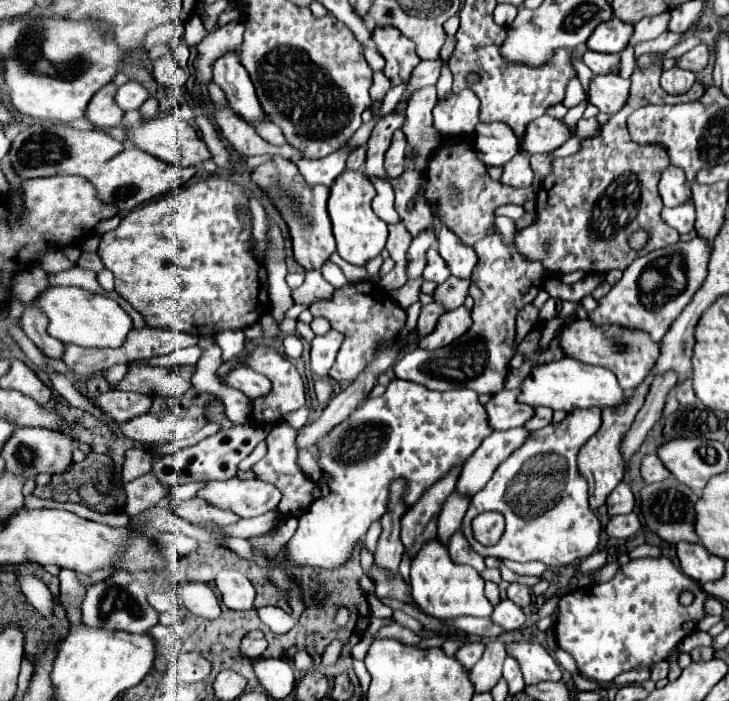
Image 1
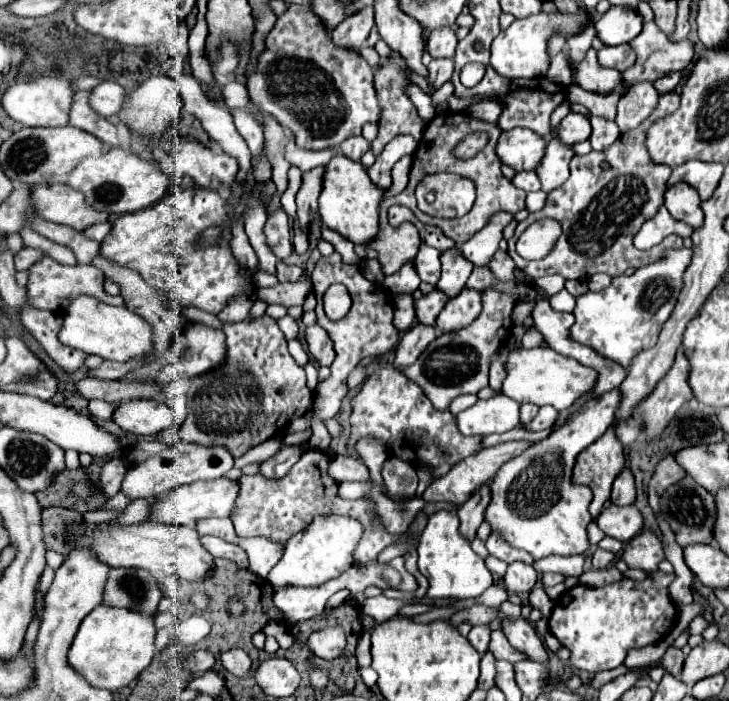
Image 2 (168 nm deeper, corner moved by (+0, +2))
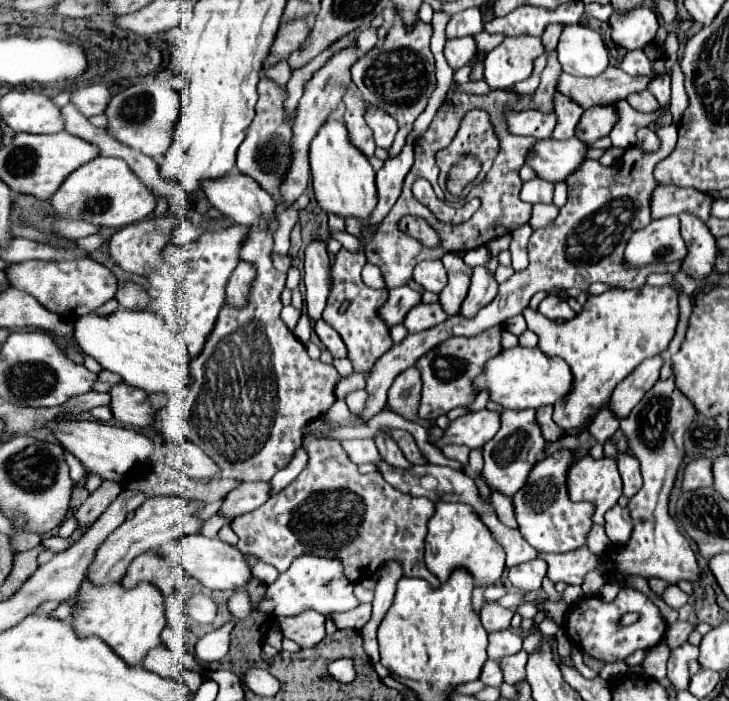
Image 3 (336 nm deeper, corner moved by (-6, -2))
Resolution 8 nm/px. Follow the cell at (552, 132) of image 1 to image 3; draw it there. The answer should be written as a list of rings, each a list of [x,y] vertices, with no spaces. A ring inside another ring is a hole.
[[[594,105],[582,113],[574,135],[586,145],[592,145],[612,131],[616,119],[616,109],[612,105]]]

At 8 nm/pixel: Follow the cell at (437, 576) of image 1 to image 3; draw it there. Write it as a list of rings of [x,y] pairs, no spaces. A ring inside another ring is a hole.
[[[436,503],[436,513],[428,521],[426,535],[426,555],[424,563],[430,573],[434,573],[440,583],[456,569],[464,569],[474,579],[476,587],[496,585],[504,571],[504,551],[494,543],[490,529],[476,517],[474,509],[464,503]]]

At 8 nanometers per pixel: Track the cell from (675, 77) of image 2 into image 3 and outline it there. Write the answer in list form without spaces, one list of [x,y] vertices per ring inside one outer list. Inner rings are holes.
[[[662,75],[660,79],[654,79],[652,85],[648,85],[648,91],[656,97],[660,105],[666,105],[671,100],[671,77]]]

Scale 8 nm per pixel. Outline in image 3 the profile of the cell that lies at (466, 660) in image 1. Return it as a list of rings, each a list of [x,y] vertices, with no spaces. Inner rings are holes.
[[[486,603],[480,611],[480,619],[482,619],[482,627],[486,629],[486,633],[496,633],[500,629],[506,629],[510,625],[510,619],[512,619],[512,611],[506,609],[506,607],[500,607],[496,603]]]

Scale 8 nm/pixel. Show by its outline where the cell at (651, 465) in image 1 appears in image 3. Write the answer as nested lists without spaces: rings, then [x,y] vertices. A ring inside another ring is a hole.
[[[694,459],[684,467],[684,479],[682,479],[682,491],[694,491],[700,487],[712,485],[712,473],[710,473],[710,459]]]

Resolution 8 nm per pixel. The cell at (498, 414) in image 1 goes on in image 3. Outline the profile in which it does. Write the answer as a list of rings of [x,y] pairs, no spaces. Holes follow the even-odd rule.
[[[472,411],[464,417],[458,417],[456,421],[450,421],[446,433],[442,439],[436,441],[436,447],[442,447],[446,443],[466,445],[470,449],[482,447],[486,441],[490,441],[500,429],[500,413],[498,411]]]

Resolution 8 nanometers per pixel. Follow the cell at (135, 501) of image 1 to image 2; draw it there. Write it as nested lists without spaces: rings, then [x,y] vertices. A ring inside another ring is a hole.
[[[118,493],[116,497],[108,499],[100,509],[104,509],[104,511],[114,511],[114,509],[118,509],[118,511],[120,511],[120,509],[124,509],[128,503],[130,503],[130,499],[126,499],[122,493]]]

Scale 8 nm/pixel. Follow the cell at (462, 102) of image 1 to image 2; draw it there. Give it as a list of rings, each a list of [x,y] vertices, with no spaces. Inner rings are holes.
[[[488,99],[480,105],[474,105],[470,107],[470,113],[476,115],[478,119],[484,119],[484,121],[490,121],[490,123],[496,123],[500,113],[502,113],[502,103],[496,101],[496,99]]]

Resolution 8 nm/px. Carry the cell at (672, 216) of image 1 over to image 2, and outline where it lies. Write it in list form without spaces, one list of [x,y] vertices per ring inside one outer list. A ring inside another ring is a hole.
[[[662,205],[650,221],[644,221],[644,225],[640,227],[640,231],[634,237],[634,247],[652,249],[654,245],[662,243],[662,239],[668,235],[678,235],[678,237],[686,239],[692,235],[692,229],[688,225],[682,225],[682,221],[674,221],[674,217]]]

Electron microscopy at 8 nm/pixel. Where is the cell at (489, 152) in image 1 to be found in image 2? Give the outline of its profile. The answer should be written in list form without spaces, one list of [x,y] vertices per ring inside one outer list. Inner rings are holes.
[[[530,129],[502,131],[498,141],[498,157],[516,171],[534,171],[546,151],[546,139]]]

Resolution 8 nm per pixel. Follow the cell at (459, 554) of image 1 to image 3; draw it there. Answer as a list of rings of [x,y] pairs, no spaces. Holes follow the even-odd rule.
[[[524,409],[524,411],[504,411],[502,413],[502,427],[500,433],[496,433],[484,447],[484,469],[482,477],[486,479],[486,485],[492,491],[498,491],[502,495],[514,495],[526,481],[532,465],[536,463],[538,455],[544,451],[544,437],[540,433],[540,427],[536,423],[534,411]]]

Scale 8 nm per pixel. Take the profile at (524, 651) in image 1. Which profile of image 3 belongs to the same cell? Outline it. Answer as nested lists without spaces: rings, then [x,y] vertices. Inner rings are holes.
[[[510,629],[490,635],[490,643],[488,643],[490,659],[498,661],[500,657],[508,657],[512,653],[518,653],[520,649],[522,649],[522,637]]]

